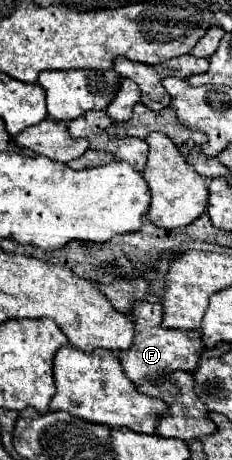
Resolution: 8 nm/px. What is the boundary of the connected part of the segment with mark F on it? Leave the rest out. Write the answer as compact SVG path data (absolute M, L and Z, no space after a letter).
M139 300L133 304L129 318L135 324L135 336L131 348L117 354L127 378L133 384L153 382L163 378L173 370L187 370L193 372L199 360L199 352L203 352L203 342L197 330L167 330L161 326L161 306L157 302Z

